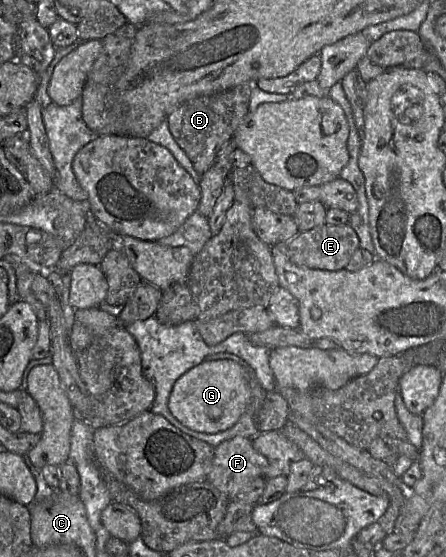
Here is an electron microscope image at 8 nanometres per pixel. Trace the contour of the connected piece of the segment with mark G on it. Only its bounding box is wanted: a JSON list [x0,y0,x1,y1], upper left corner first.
[168,360,251,434]

